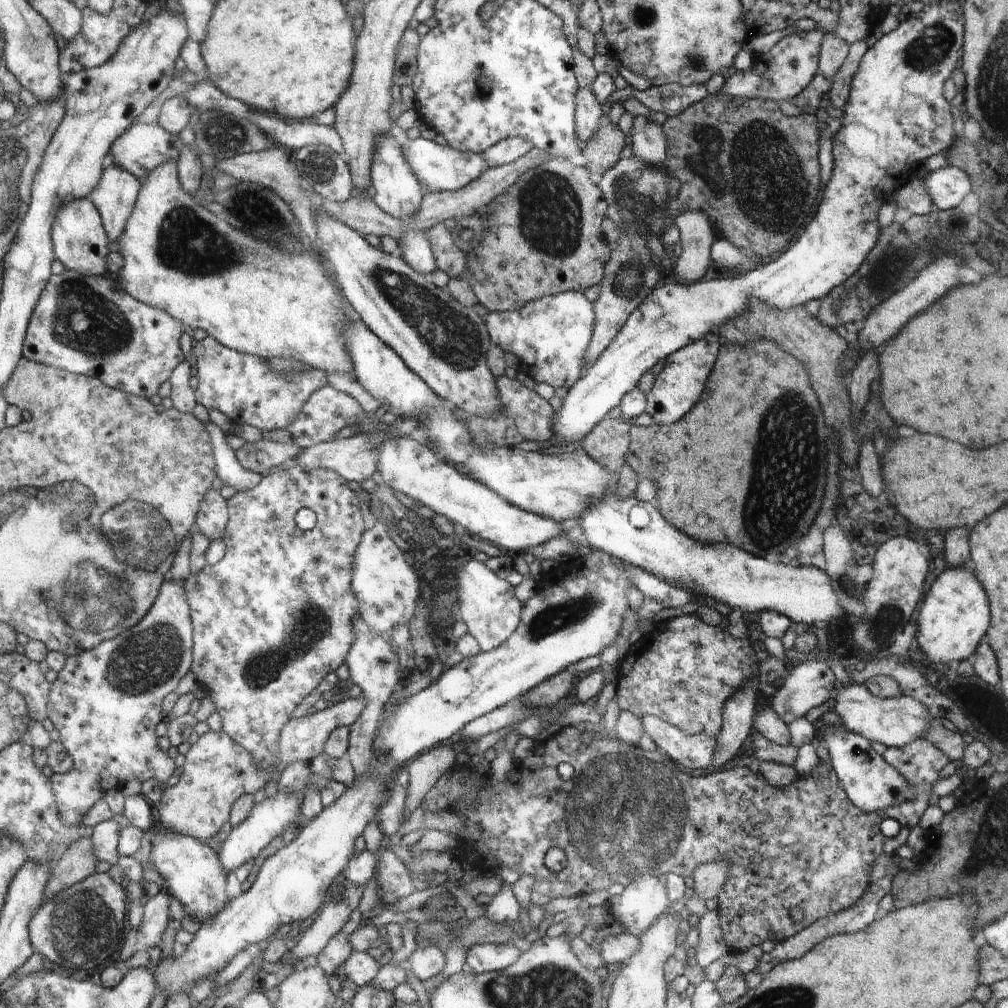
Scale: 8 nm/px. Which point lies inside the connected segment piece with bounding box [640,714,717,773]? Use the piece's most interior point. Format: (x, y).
(695, 751)

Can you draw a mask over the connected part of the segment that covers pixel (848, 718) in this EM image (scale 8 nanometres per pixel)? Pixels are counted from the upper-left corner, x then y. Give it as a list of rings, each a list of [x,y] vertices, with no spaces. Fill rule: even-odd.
[[[864,684],[843,687],[834,692],[834,700],[836,711],[844,727],[847,727],[849,731],[864,735],[864,738],[871,742],[881,742],[887,747],[900,748],[918,738],[924,739],[930,723],[934,720],[930,708],[922,702],[902,694],[890,699],[875,697],[870,694]]]

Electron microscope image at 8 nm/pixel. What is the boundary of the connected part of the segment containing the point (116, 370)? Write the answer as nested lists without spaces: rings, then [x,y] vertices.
[[[65,269],[61,275],[51,278],[40,298],[29,326],[25,357],[73,373],[101,378],[112,388],[151,398],[160,392],[160,386],[170,381],[175,370],[185,361],[180,338],[186,330],[185,324],[170,312],[150,306],[126,292],[114,275],[88,276]]]

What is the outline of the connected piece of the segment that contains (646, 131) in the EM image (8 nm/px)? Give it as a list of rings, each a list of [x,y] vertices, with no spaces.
[[[635,115],[632,126],[632,150],[646,166],[660,167],[666,160],[666,138],[662,126],[651,117]]]

